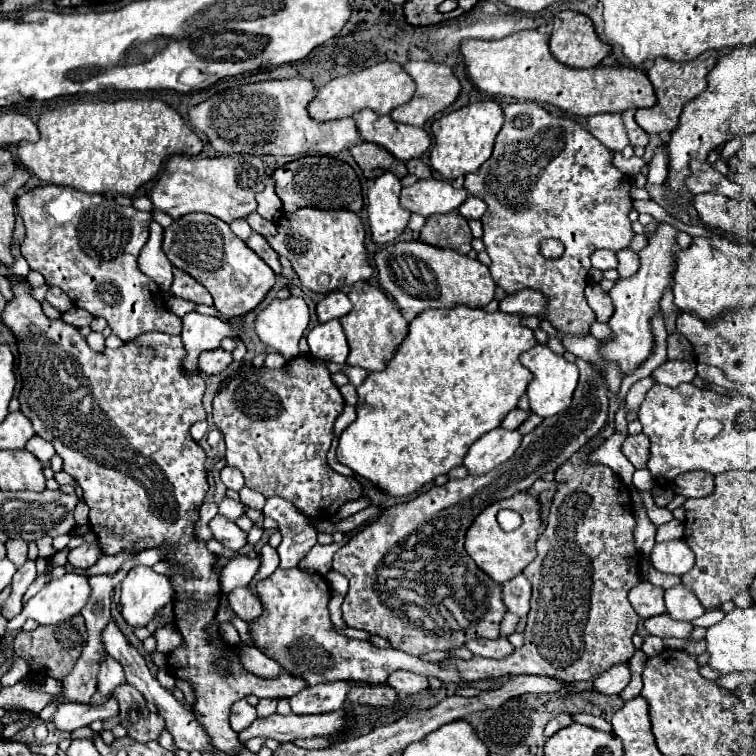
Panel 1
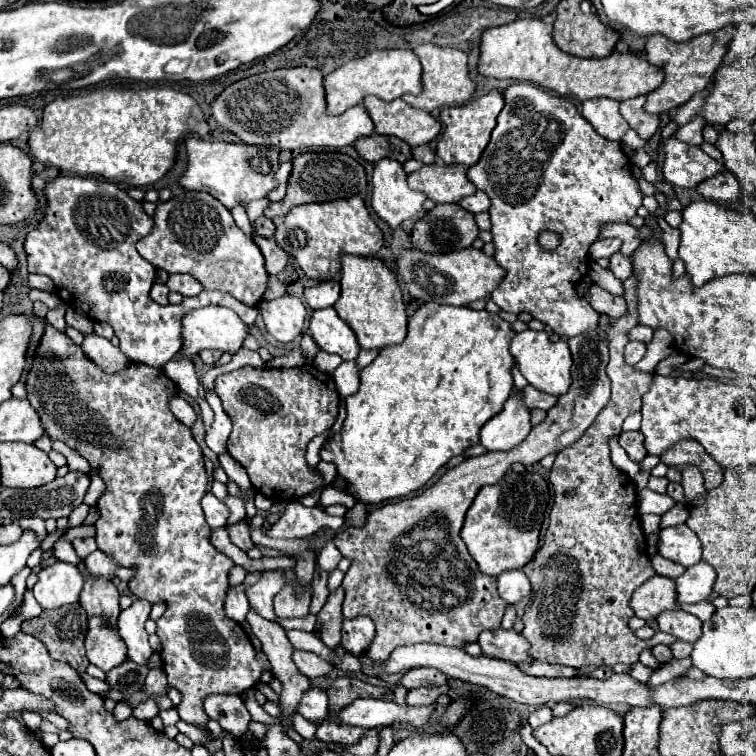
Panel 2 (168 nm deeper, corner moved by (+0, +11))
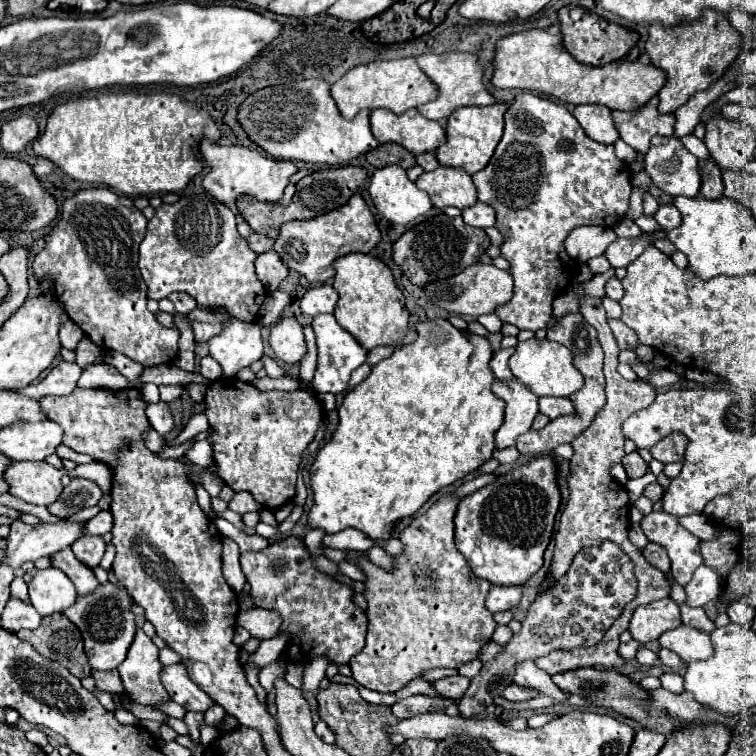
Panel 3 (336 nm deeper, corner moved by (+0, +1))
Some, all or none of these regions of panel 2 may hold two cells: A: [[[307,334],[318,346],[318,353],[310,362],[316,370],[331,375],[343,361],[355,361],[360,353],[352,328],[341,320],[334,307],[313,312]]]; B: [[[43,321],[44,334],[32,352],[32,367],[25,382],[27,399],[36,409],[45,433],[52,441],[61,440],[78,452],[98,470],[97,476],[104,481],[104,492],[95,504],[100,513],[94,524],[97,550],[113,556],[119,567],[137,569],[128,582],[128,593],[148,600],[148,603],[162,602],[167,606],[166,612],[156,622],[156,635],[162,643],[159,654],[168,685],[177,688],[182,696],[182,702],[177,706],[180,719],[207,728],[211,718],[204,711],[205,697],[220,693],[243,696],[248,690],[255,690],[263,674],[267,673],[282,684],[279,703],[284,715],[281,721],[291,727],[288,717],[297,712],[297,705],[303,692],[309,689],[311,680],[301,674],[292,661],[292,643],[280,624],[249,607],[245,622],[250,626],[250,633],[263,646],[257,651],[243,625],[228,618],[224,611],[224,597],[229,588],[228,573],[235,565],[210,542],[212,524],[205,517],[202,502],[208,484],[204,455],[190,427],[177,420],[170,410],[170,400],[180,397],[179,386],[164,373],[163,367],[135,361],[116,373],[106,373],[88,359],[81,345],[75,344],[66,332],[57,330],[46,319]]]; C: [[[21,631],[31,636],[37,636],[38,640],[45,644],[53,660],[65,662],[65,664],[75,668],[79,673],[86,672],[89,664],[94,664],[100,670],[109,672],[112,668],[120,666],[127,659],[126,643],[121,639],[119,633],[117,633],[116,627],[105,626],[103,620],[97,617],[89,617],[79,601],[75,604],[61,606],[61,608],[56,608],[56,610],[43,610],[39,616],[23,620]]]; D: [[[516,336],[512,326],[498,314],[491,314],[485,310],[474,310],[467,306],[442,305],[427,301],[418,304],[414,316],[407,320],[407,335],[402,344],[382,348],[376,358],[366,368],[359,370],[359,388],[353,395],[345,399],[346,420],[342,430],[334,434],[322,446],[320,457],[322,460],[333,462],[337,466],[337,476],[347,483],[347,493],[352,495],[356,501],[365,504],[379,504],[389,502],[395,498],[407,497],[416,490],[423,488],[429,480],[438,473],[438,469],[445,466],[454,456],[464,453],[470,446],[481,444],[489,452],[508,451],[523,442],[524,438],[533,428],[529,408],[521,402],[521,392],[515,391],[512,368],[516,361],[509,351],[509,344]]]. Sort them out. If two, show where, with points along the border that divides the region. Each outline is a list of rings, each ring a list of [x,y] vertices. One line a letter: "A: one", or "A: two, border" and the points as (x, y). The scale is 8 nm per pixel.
A: two, border (319, 350), (322, 349), (329, 353), (336, 353), (344, 360)
B: two, border (259, 650), (267, 657), (268, 664), (274, 675)
C: two, border (89, 617), (84, 648), (90, 663)
D: two, border (514, 390), (502, 408), (479, 430), (479, 442)

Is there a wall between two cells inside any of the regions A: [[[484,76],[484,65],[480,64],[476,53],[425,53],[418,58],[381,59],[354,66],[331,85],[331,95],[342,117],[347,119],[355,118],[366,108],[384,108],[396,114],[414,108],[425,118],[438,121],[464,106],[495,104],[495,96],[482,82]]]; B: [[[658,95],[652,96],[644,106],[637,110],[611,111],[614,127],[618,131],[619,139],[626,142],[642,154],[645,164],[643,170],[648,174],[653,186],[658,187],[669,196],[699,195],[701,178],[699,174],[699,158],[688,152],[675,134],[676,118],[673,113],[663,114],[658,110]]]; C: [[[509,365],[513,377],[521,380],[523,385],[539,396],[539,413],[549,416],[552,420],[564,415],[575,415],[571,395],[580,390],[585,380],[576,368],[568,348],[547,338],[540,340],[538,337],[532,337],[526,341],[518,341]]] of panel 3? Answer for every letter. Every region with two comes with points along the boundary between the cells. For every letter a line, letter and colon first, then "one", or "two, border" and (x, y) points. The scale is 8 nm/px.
A: two, border (416, 58), (417, 65), (438, 91), (433, 99), (420, 104), (416, 108)
B: two, border (673, 136), (655, 135), (651, 139), (647, 152), (643, 157)
C: two, border (539, 397), (555, 396), (570, 397)

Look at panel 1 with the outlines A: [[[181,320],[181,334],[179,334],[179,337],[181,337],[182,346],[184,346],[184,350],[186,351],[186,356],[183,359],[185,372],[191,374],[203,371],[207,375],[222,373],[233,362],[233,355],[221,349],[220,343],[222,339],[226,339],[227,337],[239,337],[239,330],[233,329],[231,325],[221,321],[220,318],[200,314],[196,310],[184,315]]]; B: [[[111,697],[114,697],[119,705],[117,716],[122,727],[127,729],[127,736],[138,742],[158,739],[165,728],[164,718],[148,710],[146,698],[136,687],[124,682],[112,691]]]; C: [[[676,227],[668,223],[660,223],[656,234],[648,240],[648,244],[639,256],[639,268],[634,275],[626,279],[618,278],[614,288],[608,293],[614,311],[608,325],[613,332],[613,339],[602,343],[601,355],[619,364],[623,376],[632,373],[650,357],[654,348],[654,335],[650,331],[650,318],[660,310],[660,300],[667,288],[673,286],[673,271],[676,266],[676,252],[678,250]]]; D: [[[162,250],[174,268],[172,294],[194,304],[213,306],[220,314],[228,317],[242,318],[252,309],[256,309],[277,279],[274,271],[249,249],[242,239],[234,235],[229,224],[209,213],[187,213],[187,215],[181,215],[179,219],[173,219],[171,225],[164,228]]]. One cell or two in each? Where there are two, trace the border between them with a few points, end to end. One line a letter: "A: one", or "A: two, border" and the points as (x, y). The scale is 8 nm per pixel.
A: two, border (219, 348), (205, 350), (198, 357), (197, 367), (199, 370)
B: one
C: one
D: two, border (174, 269), (189, 274), (199, 282), (208, 291), (213, 305)

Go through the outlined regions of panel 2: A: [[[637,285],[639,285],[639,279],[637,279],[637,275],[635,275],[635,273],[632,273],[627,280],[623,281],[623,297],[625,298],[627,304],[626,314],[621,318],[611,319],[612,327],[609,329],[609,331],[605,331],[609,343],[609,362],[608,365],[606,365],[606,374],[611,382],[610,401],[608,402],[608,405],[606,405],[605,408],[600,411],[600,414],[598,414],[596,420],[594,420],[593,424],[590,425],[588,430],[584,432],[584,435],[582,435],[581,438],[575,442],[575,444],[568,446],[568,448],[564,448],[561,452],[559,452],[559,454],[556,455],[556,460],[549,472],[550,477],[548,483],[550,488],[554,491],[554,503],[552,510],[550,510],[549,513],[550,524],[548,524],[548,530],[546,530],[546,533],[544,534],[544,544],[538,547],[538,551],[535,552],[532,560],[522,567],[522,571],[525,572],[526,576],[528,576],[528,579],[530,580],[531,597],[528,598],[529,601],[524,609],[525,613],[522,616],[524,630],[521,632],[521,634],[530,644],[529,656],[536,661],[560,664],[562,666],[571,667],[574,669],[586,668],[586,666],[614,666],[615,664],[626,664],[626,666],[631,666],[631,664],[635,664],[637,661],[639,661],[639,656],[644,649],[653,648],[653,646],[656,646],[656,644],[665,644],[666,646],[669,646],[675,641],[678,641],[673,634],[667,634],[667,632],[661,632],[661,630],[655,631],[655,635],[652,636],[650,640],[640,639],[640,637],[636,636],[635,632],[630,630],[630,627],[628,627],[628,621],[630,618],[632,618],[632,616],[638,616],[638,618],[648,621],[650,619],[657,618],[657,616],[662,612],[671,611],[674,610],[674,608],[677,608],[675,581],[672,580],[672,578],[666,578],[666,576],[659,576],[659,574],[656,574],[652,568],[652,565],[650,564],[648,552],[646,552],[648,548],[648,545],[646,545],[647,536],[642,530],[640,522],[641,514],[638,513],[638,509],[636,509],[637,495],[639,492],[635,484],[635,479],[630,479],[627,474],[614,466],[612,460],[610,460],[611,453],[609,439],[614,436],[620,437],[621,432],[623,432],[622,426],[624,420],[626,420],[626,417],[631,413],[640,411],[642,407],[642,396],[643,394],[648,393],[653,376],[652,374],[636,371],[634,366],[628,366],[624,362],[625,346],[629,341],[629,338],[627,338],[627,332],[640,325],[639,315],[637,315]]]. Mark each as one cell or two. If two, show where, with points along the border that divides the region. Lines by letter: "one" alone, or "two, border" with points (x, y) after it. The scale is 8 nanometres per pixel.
A: two, border (655, 575), (648, 577), (633, 592), (629, 599), (629, 606), (635, 615)

